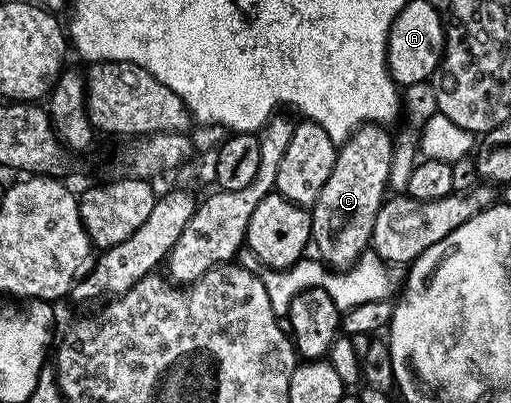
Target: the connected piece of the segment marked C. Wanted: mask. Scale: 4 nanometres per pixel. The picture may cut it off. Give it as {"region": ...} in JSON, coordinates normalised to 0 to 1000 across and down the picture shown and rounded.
{"region":[[[716,305],[687,325],[677,352],[661,365],[658,409],[650,409],[650,432],[634,449],[634,469],[626,469],[607,546],[613,620],[622,620],[620,640],[638,663],[687,665],[724,613],[736,529],[744,529],[759,484],[769,360],[765,328],[753,313]]]}

